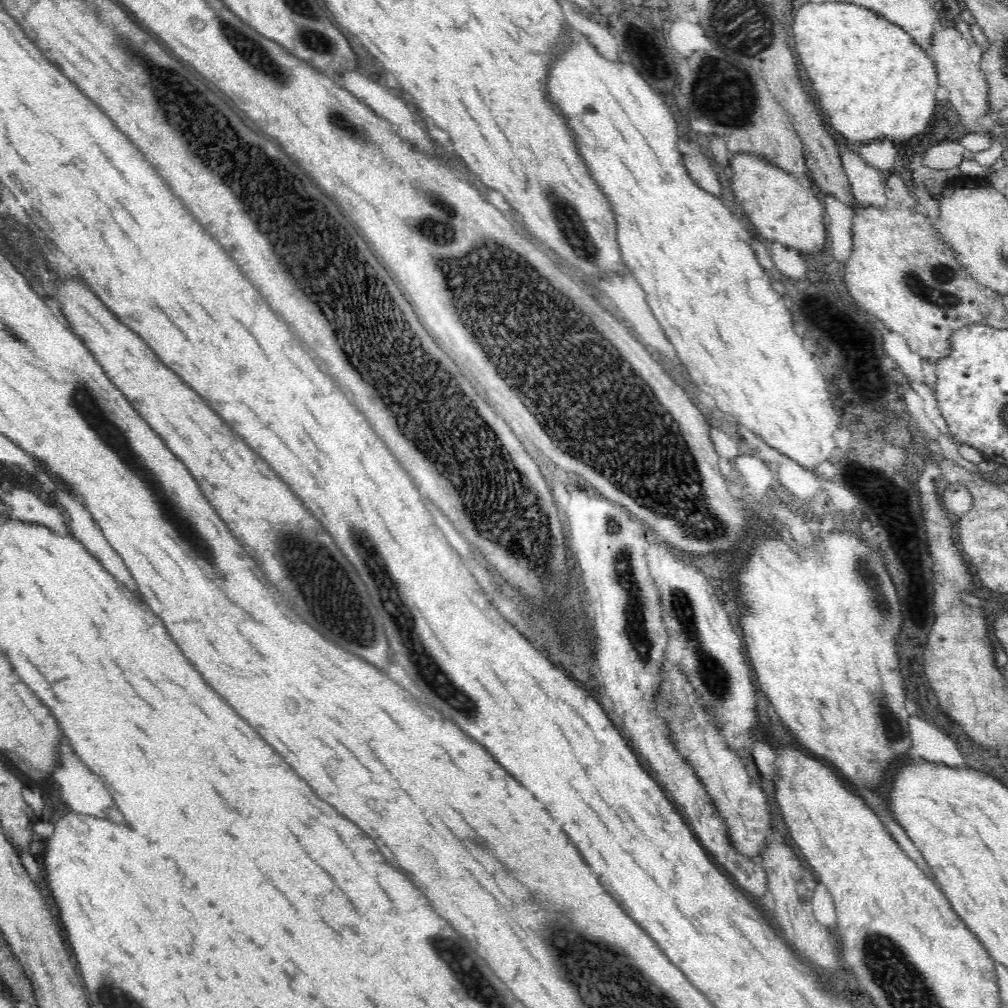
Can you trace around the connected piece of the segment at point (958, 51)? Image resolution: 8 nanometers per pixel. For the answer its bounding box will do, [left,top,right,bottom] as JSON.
[927,28,995,135]

